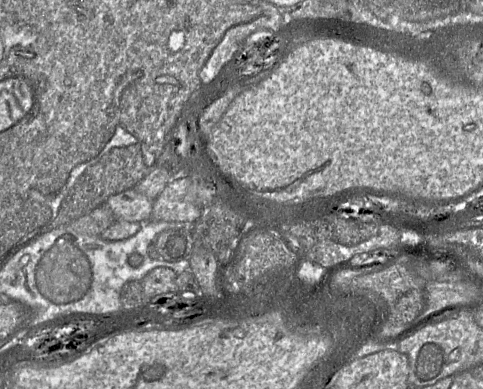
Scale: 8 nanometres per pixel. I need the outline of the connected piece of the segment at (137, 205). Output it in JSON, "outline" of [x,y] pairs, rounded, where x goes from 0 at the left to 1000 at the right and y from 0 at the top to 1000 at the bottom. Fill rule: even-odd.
{"outline":[[[280,483],[230,501],[219,527],[232,540],[240,568],[300,571],[311,566],[319,514]]]}

